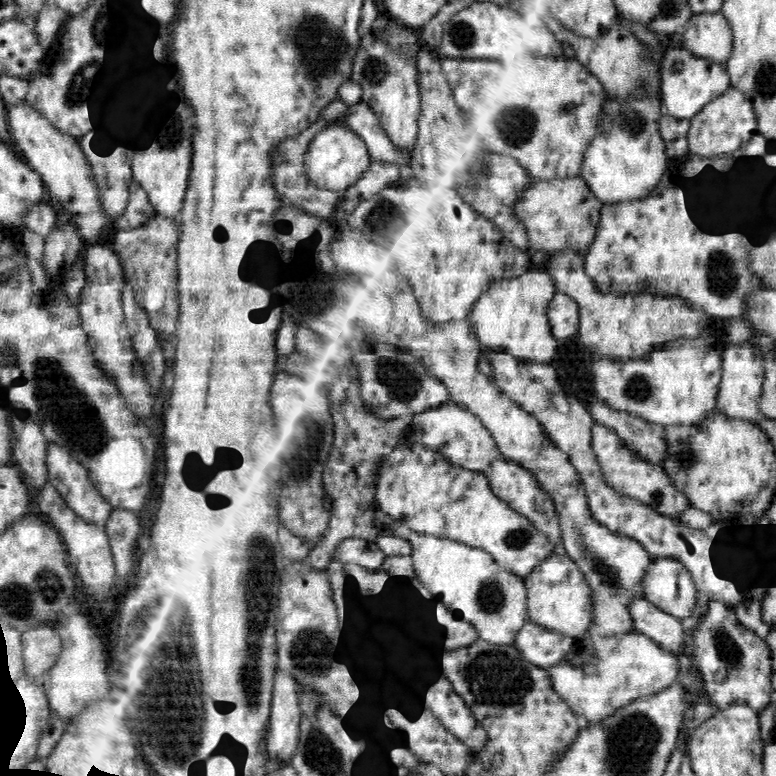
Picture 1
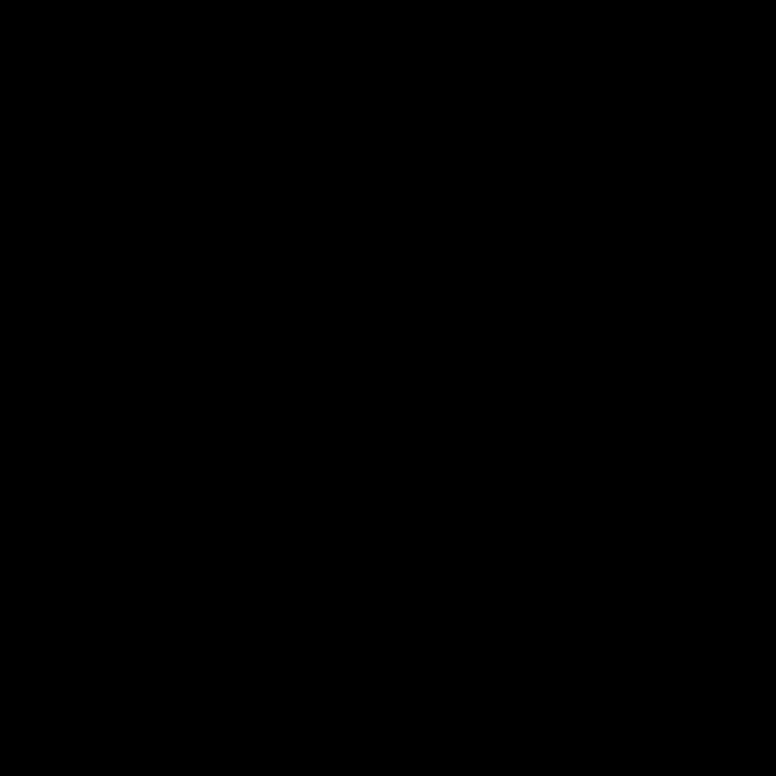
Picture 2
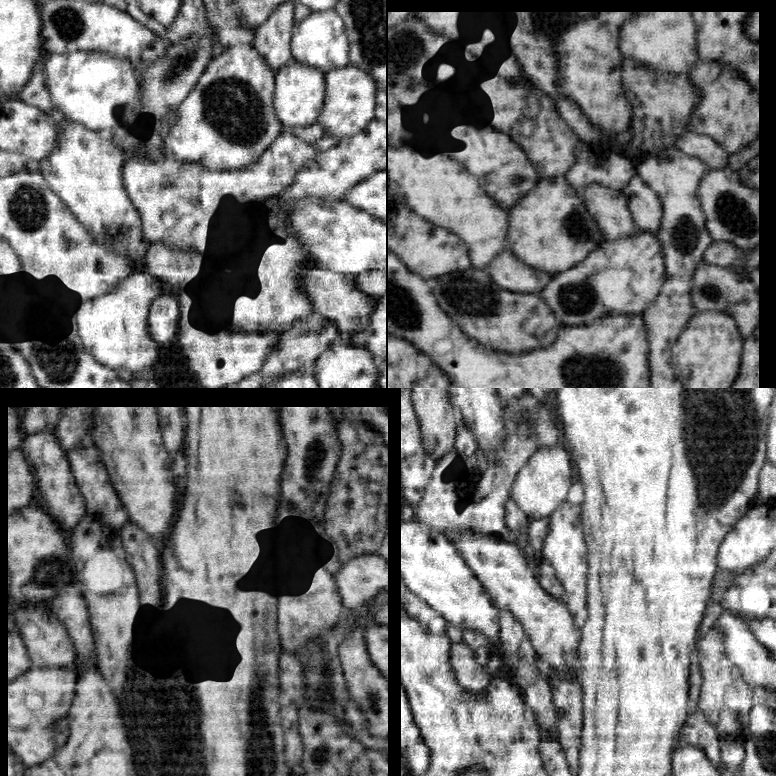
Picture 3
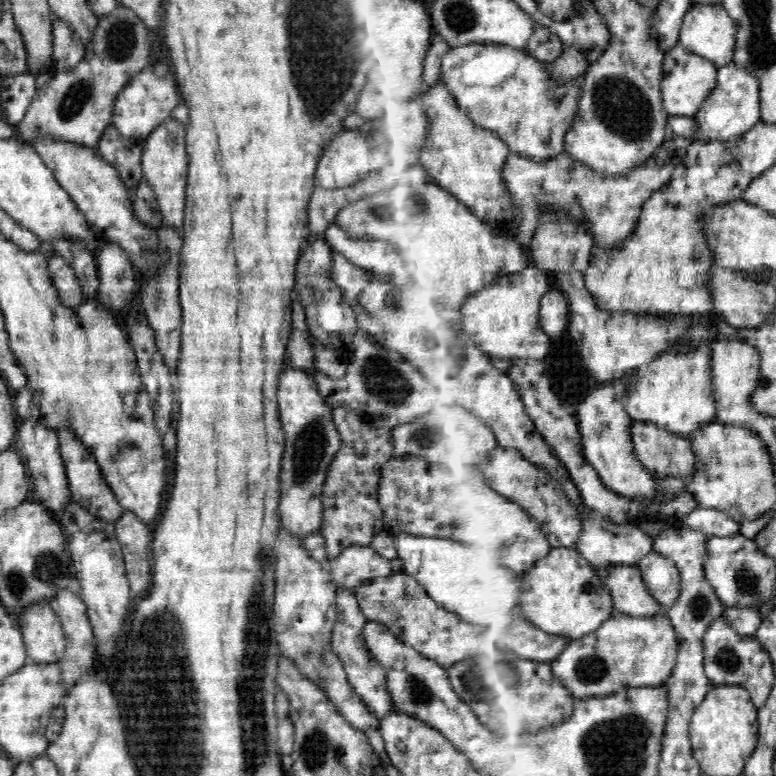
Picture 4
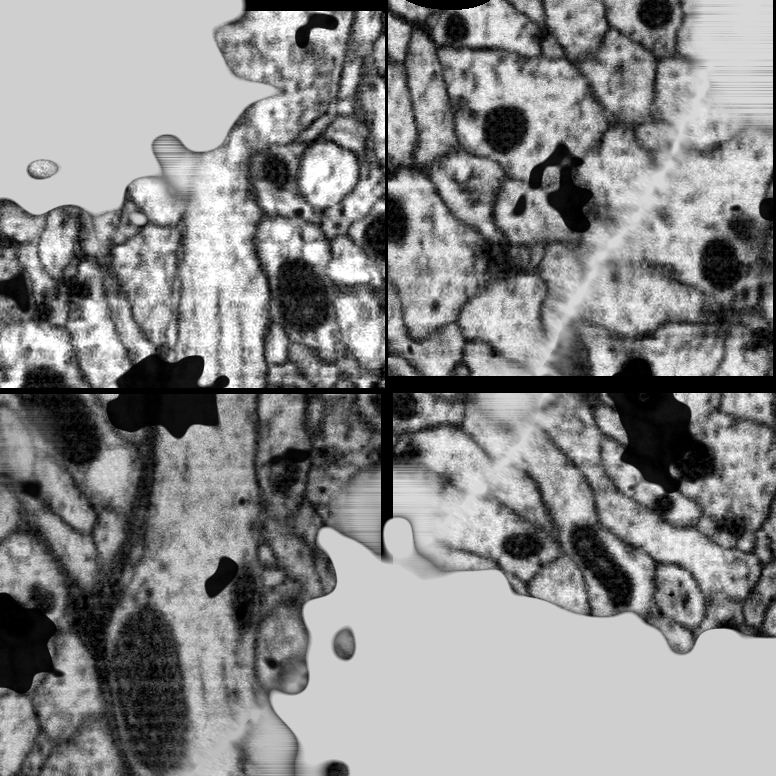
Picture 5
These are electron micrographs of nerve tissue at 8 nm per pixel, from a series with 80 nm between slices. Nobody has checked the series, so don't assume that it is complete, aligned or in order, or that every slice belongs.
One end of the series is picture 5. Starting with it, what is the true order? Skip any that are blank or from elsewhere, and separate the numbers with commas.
5, 1, 4, 3

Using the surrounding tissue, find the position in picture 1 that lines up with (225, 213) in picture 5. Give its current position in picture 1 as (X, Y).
(230, 201)

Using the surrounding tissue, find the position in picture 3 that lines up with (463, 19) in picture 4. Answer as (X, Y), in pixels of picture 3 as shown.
(74, 26)

